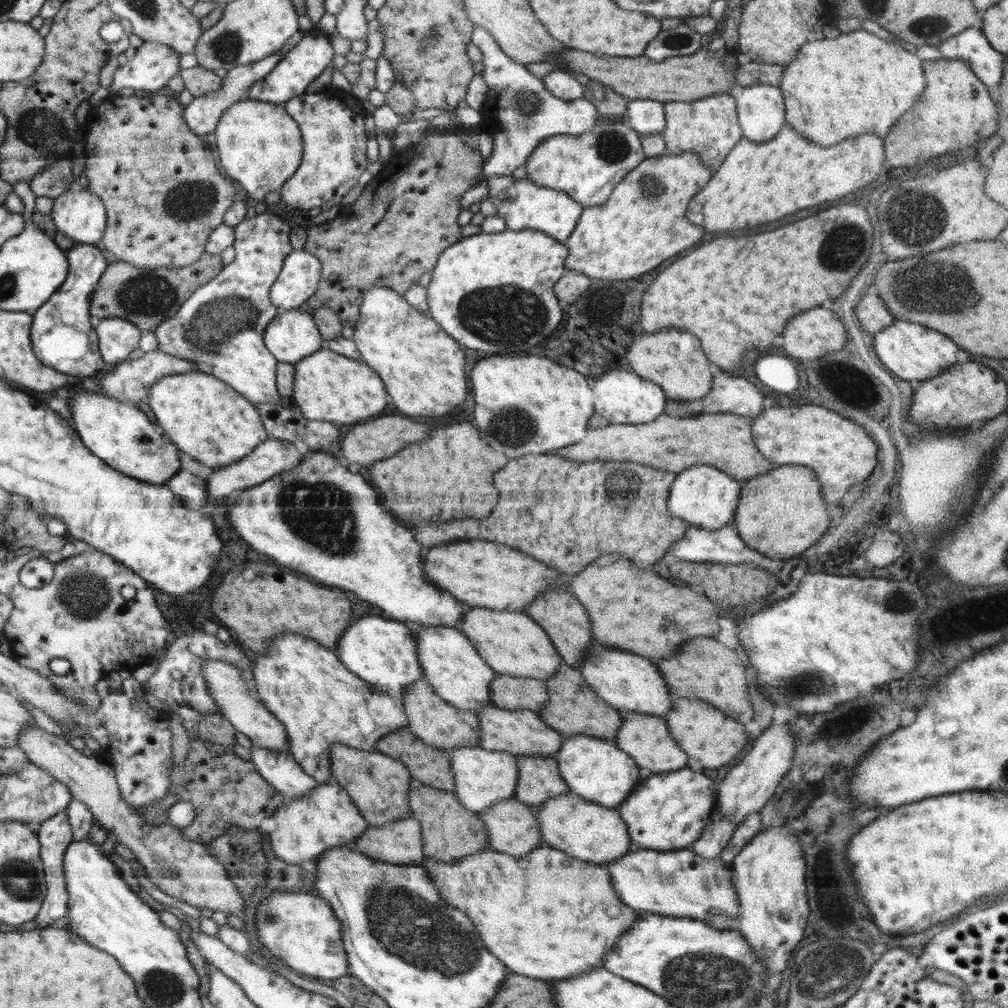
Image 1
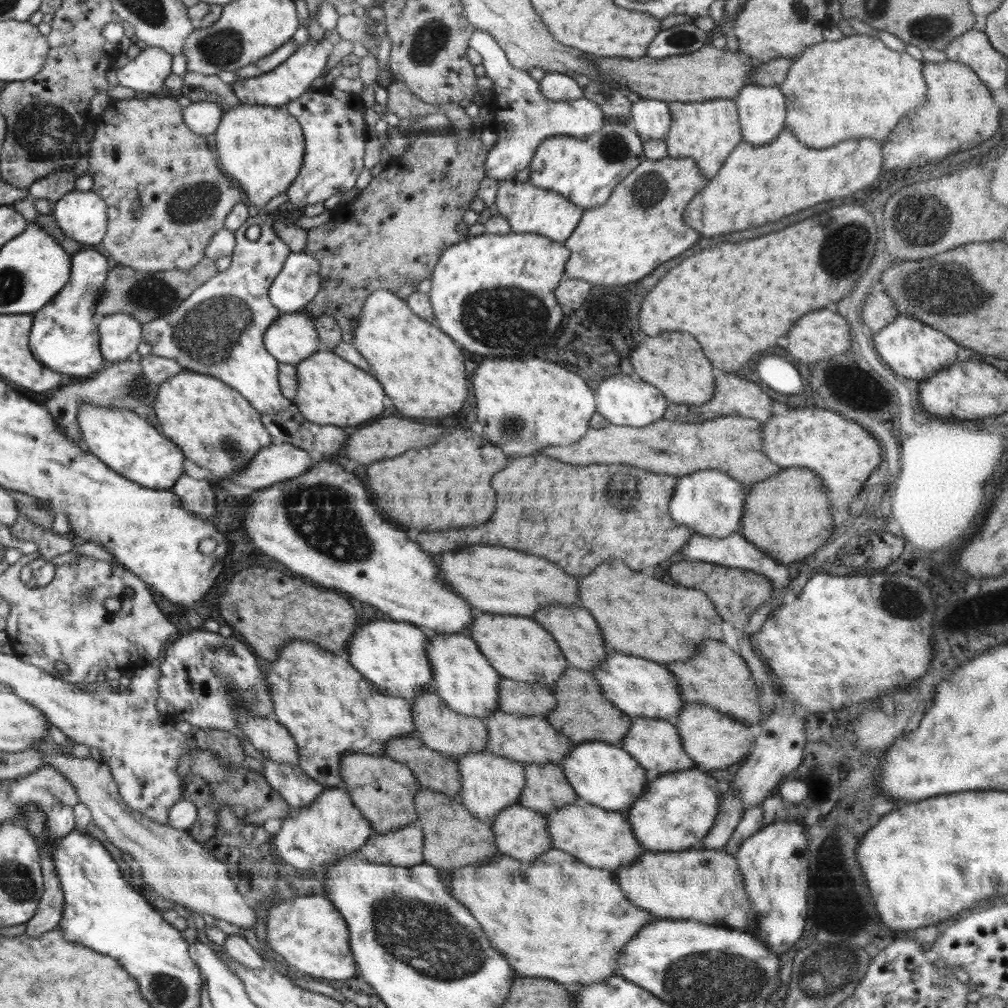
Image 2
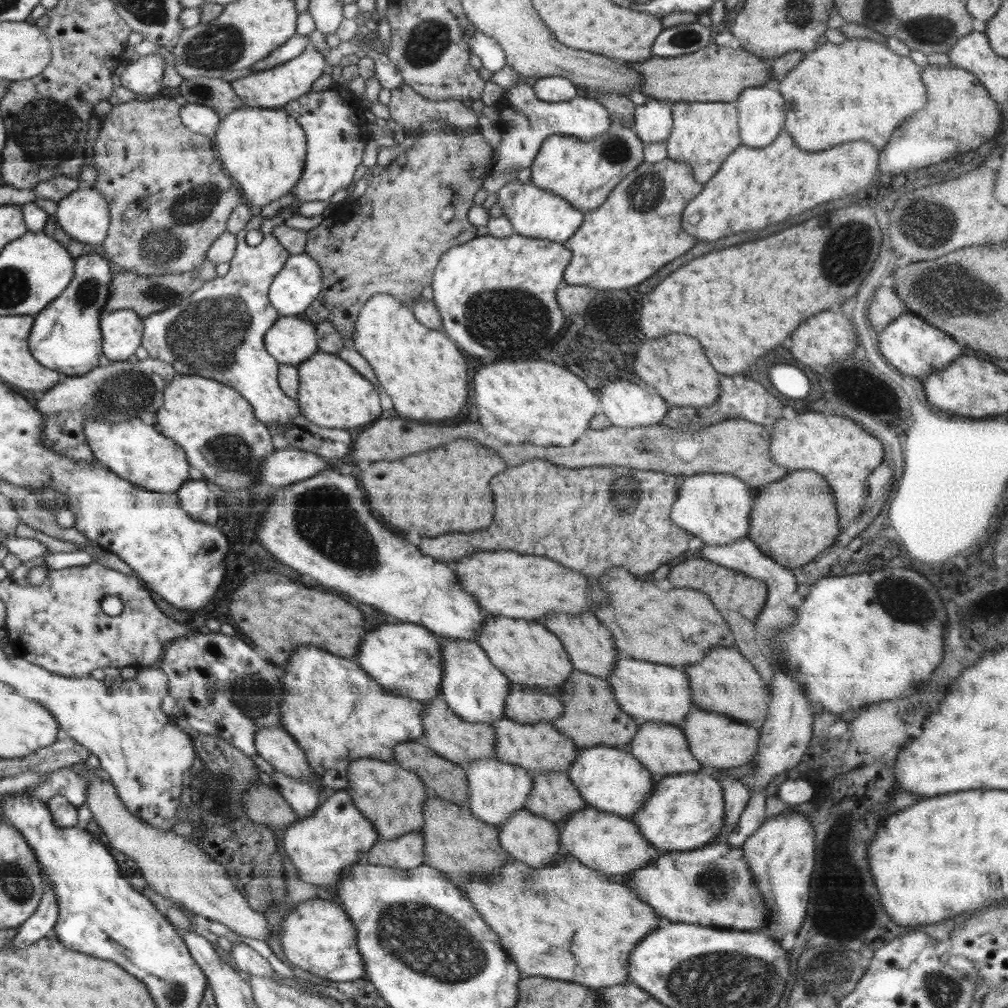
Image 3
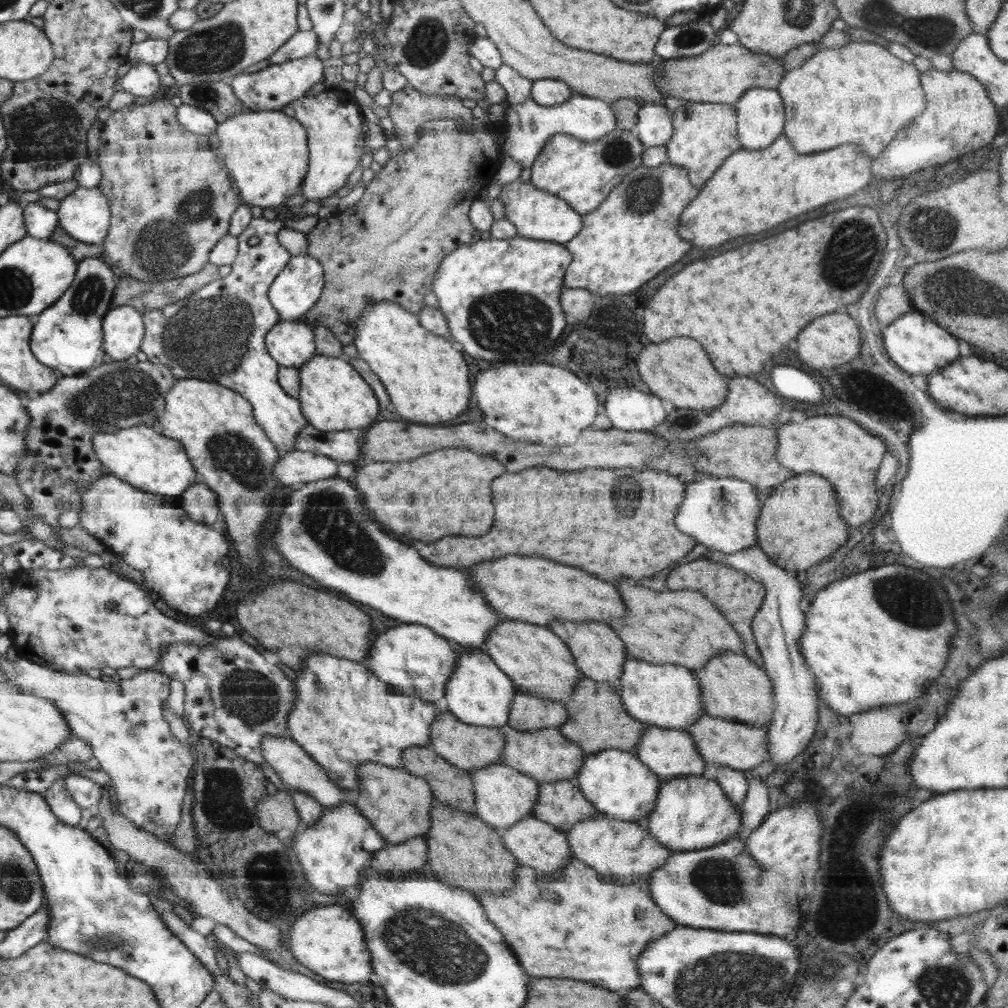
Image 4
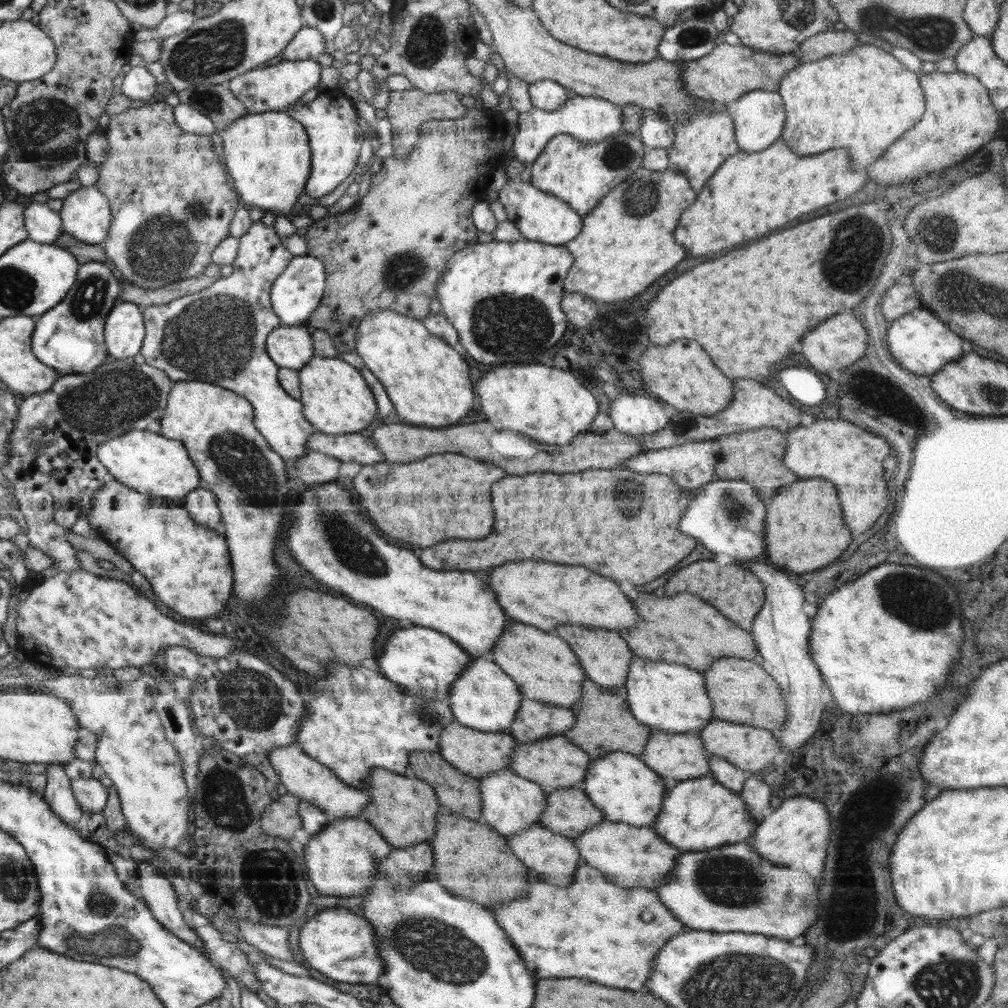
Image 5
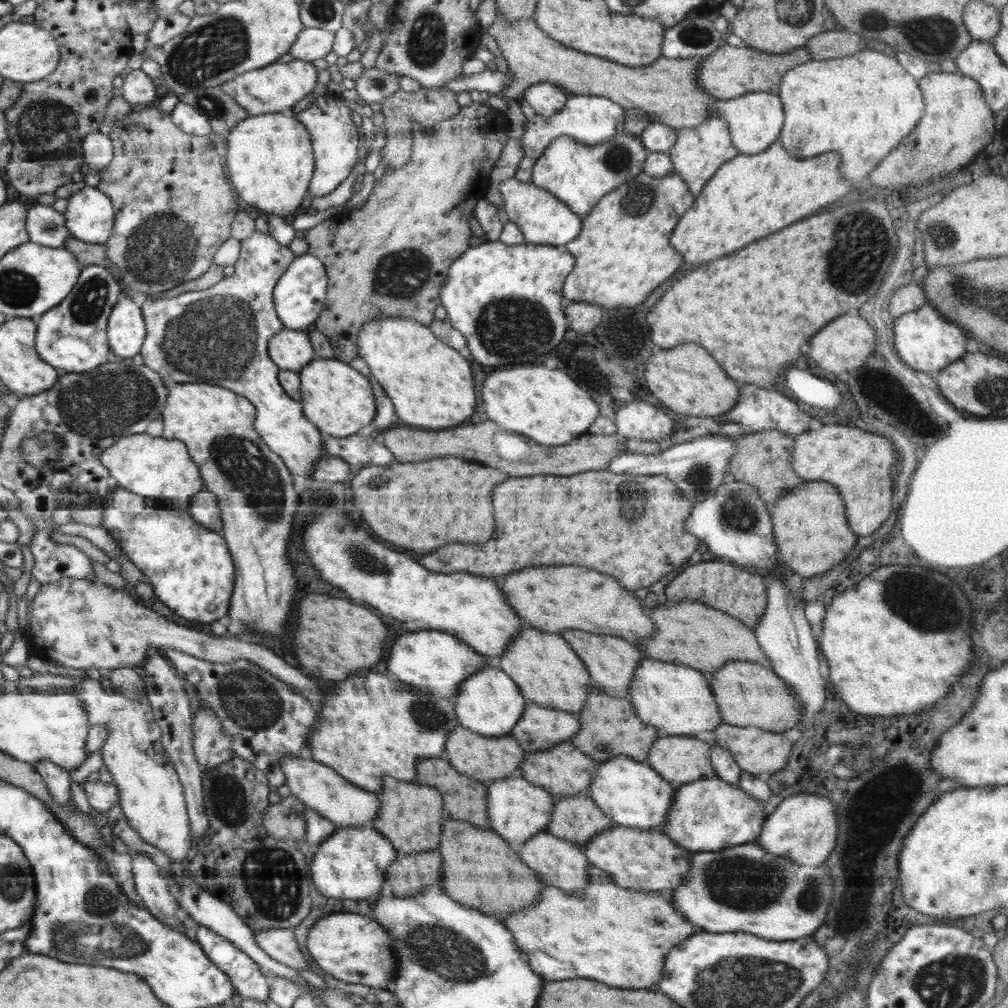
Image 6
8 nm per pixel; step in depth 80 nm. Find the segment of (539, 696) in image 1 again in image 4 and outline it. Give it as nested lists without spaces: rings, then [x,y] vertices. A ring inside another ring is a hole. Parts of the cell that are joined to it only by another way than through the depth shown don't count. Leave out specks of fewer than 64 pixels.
[[[517,691],[509,712],[508,724],[522,732],[558,728],[568,720],[565,704]]]

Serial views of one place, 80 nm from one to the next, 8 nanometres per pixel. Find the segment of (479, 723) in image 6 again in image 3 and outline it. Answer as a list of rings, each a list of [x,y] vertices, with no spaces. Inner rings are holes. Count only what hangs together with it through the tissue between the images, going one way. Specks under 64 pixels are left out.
[[[454,638],[440,644],[443,674],[441,694],[451,710],[468,722],[492,724],[503,718],[505,700],[511,684],[509,678],[490,662],[476,640]]]

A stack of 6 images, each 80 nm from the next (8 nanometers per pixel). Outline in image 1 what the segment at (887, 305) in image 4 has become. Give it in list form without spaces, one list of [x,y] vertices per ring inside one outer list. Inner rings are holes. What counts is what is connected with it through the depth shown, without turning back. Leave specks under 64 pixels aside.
[[[870,292],[860,299],[855,313],[862,329],[868,332],[870,336],[884,331],[895,319],[886,303],[874,292]]]

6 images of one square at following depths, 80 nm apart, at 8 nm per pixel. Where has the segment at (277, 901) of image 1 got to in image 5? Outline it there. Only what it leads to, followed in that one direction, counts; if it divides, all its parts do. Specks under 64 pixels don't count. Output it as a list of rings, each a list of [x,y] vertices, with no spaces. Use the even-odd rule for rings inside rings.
[[[326,910],[309,919],[299,934],[304,960],[324,976],[350,984],[381,983],[384,965],[373,926],[359,912]]]

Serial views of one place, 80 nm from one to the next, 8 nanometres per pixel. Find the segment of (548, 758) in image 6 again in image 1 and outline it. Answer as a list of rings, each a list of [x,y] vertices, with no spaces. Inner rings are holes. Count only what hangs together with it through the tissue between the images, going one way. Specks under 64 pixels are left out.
[[[494,704],[483,706],[477,713],[479,718],[480,746],[486,750],[501,750],[518,756],[554,756],[562,746],[561,734],[544,724],[539,714],[531,710],[506,710]]]

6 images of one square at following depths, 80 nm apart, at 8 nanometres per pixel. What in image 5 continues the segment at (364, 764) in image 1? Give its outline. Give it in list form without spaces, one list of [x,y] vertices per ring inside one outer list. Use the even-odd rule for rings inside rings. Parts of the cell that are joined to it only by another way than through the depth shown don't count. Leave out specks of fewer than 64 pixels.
[[[373,768],[371,783],[366,788],[370,803],[360,816],[368,821],[394,849],[428,843],[436,834],[436,813],[439,802],[434,787],[417,778],[408,778],[385,768]]]

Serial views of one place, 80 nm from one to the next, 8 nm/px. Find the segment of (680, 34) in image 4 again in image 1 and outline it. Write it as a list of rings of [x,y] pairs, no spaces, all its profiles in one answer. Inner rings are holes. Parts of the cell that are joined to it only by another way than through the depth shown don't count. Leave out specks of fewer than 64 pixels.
[[[686,23],[668,30],[661,30],[658,35],[649,42],[644,56],[654,62],[661,62],[674,56],[690,56],[698,52],[702,47],[702,35]]]

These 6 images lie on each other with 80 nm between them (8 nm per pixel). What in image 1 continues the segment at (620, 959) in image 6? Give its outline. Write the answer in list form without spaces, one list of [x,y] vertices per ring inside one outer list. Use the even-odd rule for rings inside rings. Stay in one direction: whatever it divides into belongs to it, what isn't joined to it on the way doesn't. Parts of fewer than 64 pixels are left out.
[[[544,844],[524,858],[485,848],[450,864],[426,856],[422,865],[437,886],[441,899],[470,916],[484,946],[498,956],[509,970],[530,978],[556,976],[556,980],[566,980],[601,968],[606,954],[632,928],[639,913],[643,914],[620,900],[606,867],[584,862]]]

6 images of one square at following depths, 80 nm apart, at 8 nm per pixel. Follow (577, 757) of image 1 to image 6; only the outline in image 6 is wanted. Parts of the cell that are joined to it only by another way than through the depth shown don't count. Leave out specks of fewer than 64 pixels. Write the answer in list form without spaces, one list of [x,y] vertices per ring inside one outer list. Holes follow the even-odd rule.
[[[620,755],[598,764],[588,794],[615,825],[664,830],[675,788],[649,764]]]

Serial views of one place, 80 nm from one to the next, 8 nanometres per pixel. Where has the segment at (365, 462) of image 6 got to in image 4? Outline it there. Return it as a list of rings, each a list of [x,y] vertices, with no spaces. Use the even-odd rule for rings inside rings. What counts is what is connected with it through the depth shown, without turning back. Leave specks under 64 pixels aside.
[[[310,423],[299,432],[295,440],[296,451],[318,453],[335,460],[338,464],[363,462],[361,447],[360,438],[349,430],[320,430]]]

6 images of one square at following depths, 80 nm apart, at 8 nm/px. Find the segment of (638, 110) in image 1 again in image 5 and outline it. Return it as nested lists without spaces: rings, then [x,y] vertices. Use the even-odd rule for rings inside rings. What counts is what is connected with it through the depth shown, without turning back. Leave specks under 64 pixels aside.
[[[644,109],[643,121],[636,132],[643,142],[644,152],[650,152],[655,148],[668,148],[673,142],[675,132],[670,122],[663,119],[657,110]]]

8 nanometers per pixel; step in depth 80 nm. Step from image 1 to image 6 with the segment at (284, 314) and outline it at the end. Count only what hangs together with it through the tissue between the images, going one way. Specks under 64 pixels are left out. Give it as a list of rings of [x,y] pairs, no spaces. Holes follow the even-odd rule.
[[[286,328],[270,338],[268,354],[278,368],[297,372],[314,359],[308,331]]]

